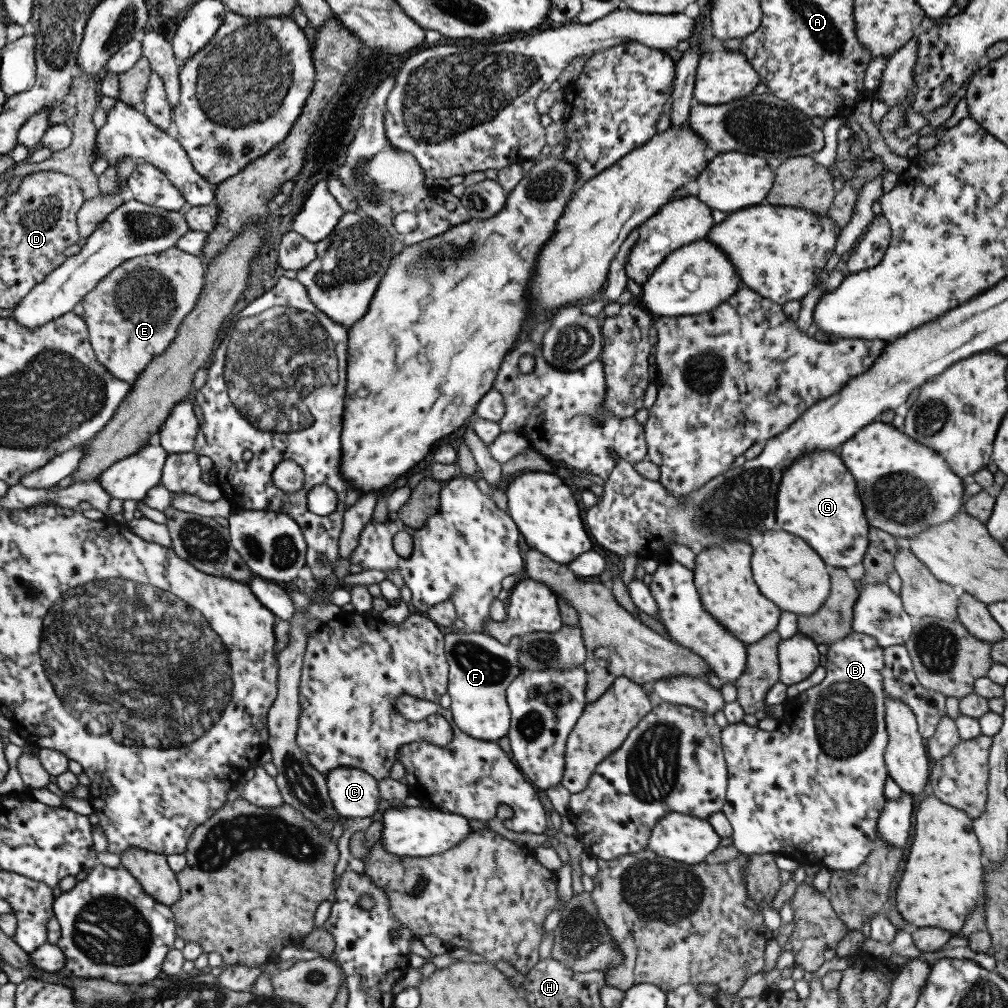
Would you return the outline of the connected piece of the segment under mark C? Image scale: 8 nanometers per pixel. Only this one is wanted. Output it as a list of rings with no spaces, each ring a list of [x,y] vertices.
[[[337,767],[325,774],[326,791],[335,814],[347,820],[369,818],[377,812],[377,781],[364,770]]]

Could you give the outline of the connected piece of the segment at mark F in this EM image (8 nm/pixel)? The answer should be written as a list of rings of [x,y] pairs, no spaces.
[[[460,632],[444,634],[444,657],[448,664],[448,679],[446,693],[451,699],[449,708],[452,723],[457,729],[471,738],[497,741],[506,736],[510,724],[510,711],[505,699],[507,686],[519,674],[518,654],[520,653],[520,638],[512,636],[507,644],[501,644],[497,639],[485,632]]]

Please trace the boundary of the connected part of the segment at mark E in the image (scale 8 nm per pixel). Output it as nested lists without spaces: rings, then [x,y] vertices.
[[[175,247],[159,253],[134,257],[113,268],[105,278],[101,278],[93,289],[87,291],[79,302],[78,313],[84,320],[89,343],[97,362],[111,376],[132,385],[141,371],[159,356],[175,339],[178,326],[195,306],[205,280],[203,258]]]

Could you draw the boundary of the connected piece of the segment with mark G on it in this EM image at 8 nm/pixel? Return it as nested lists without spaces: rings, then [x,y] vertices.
[[[829,449],[807,451],[795,458],[782,474],[774,512],[778,528],[805,540],[825,564],[834,568],[845,569],[862,562],[870,525],[855,492],[853,476],[843,466],[841,457]]]

